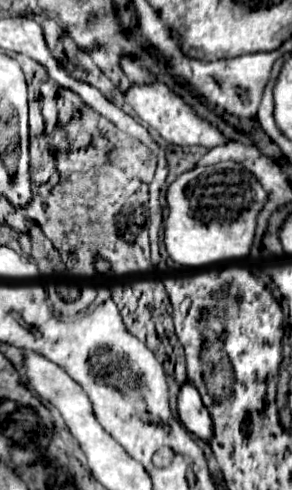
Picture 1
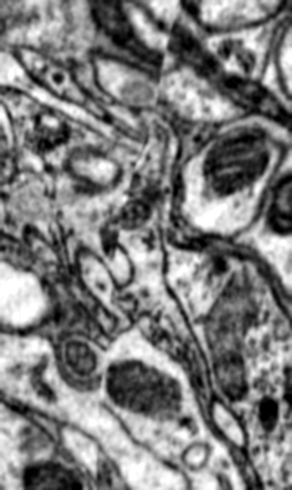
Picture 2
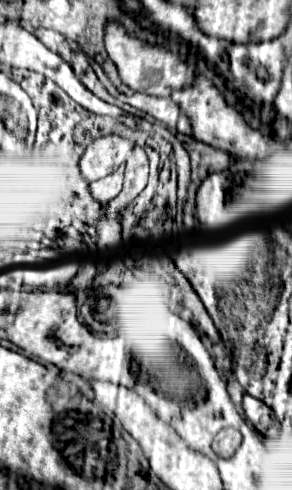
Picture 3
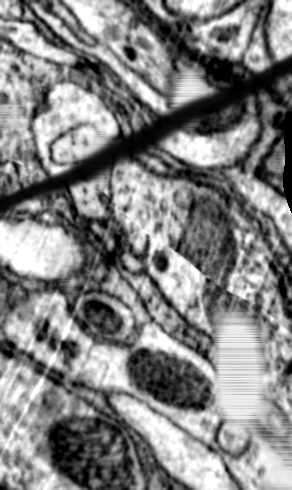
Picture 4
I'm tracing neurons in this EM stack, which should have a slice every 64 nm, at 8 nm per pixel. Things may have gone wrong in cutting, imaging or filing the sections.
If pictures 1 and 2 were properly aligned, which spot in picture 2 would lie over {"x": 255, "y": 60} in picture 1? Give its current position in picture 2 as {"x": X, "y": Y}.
{"x": 252, "y": 30}

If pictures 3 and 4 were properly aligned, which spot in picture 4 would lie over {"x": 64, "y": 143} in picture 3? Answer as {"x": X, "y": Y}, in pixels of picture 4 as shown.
{"x": 21, "y": 104}

